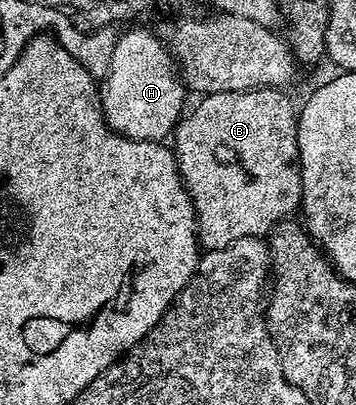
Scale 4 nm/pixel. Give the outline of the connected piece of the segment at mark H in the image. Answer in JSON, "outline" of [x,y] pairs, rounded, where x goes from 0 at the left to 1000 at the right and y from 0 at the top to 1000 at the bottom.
{"outline":[[[399,69],[346,77],[334,86],[326,126],[315,133],[315,163],[281,207],[281,235],[287,279],[317,326],[374,346],[455,351],[511,294],[528,227],[478,121],[435,81],[433,89]]]}

